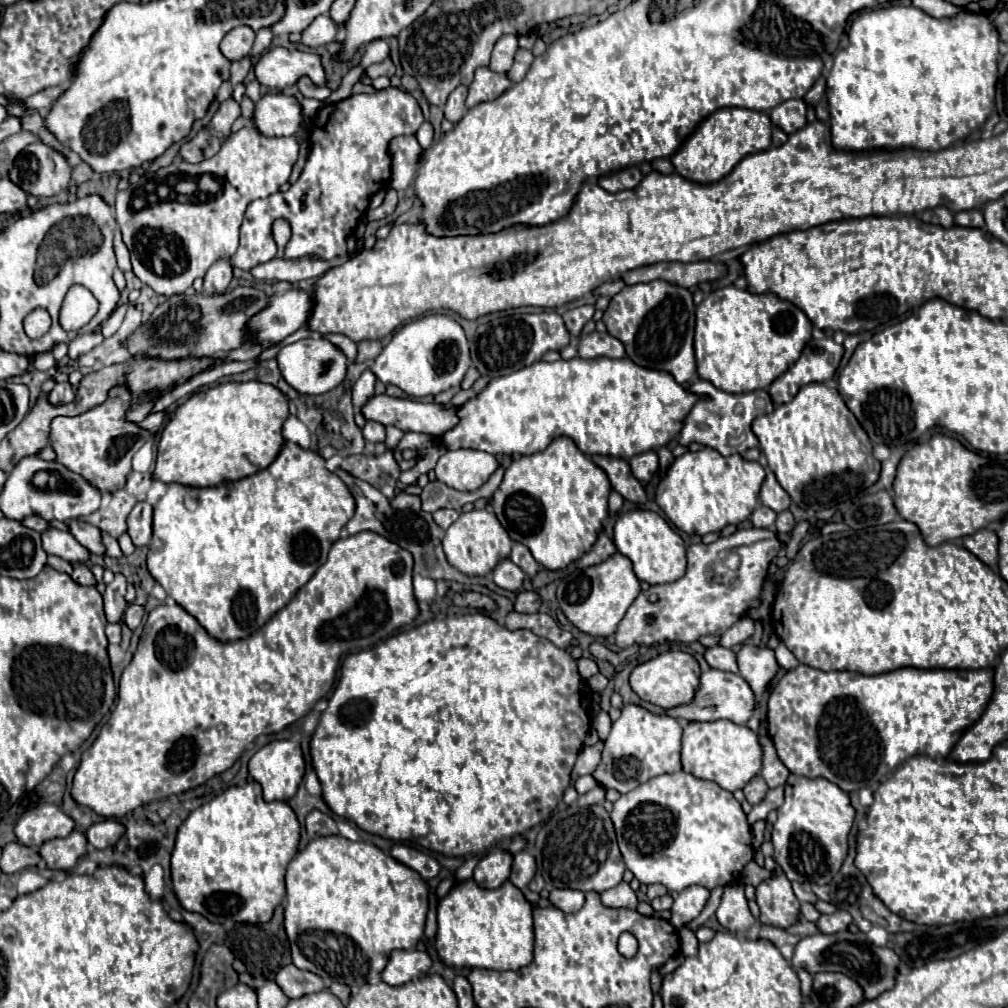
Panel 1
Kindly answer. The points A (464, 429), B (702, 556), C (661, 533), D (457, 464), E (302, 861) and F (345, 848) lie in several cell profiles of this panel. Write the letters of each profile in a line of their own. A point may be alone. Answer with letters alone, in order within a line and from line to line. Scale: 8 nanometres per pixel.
A
B
C
D
E F

